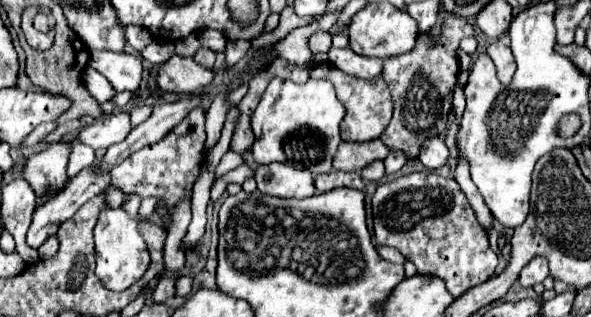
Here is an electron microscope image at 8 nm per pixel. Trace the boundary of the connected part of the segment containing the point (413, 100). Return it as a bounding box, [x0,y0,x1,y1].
[380,17,474,161]

